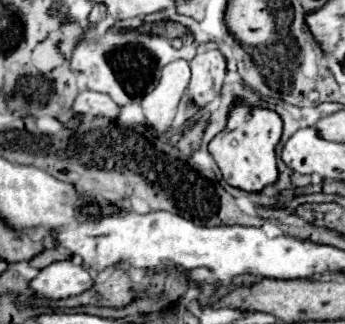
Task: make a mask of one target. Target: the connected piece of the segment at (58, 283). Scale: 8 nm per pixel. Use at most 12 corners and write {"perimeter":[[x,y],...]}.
{"perimeter":[[80,262],[42,268],[30,282],[38,296],[60,300],[90,290]]}

